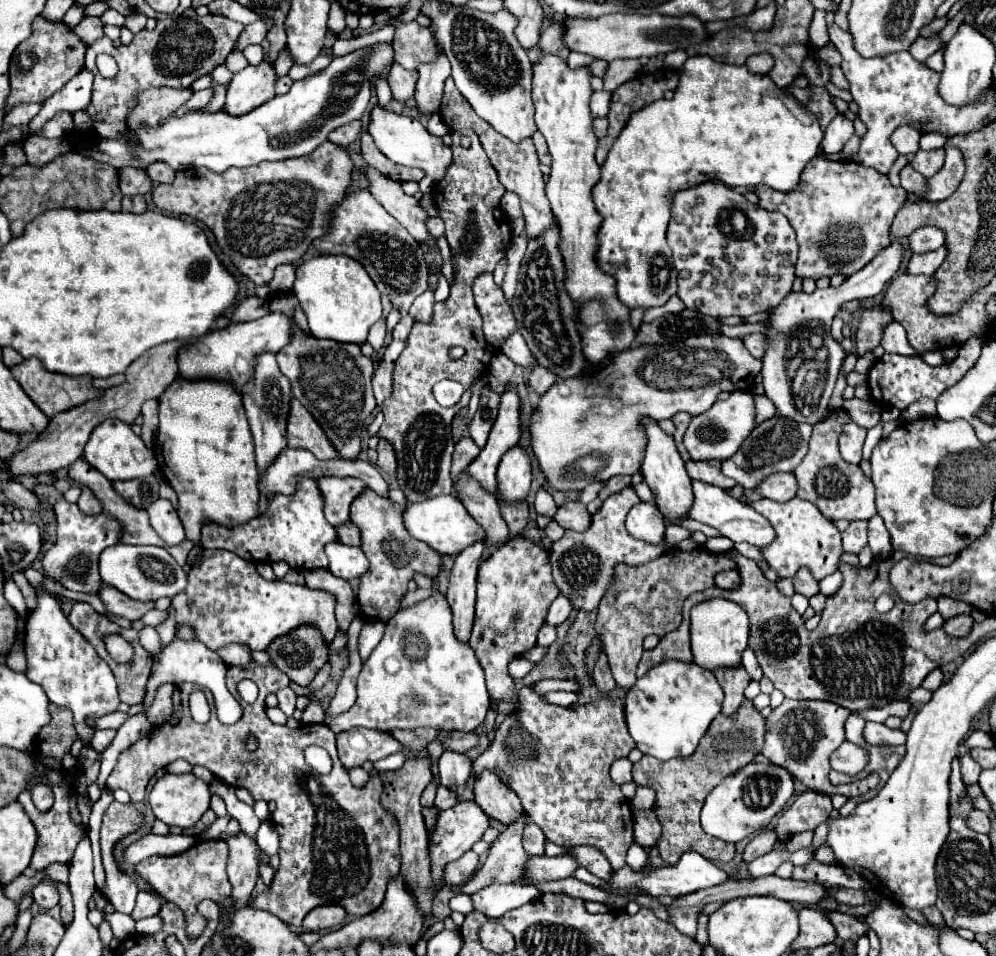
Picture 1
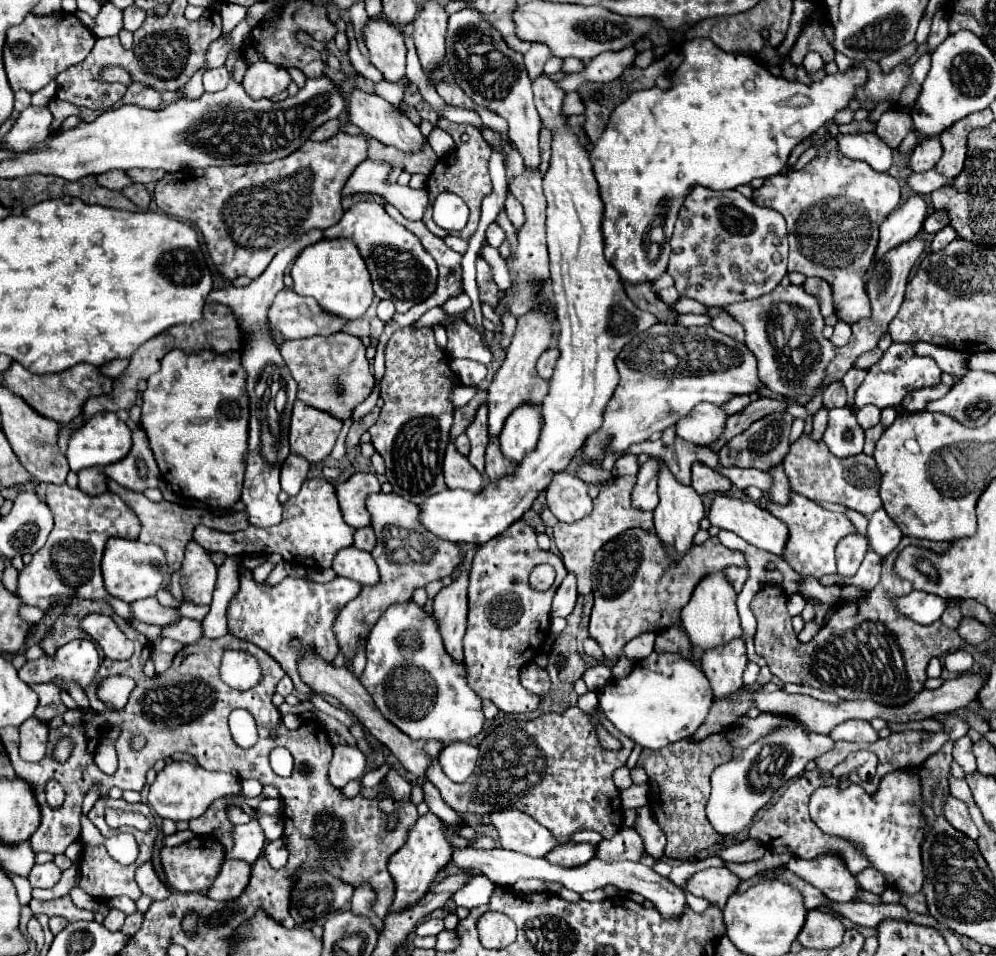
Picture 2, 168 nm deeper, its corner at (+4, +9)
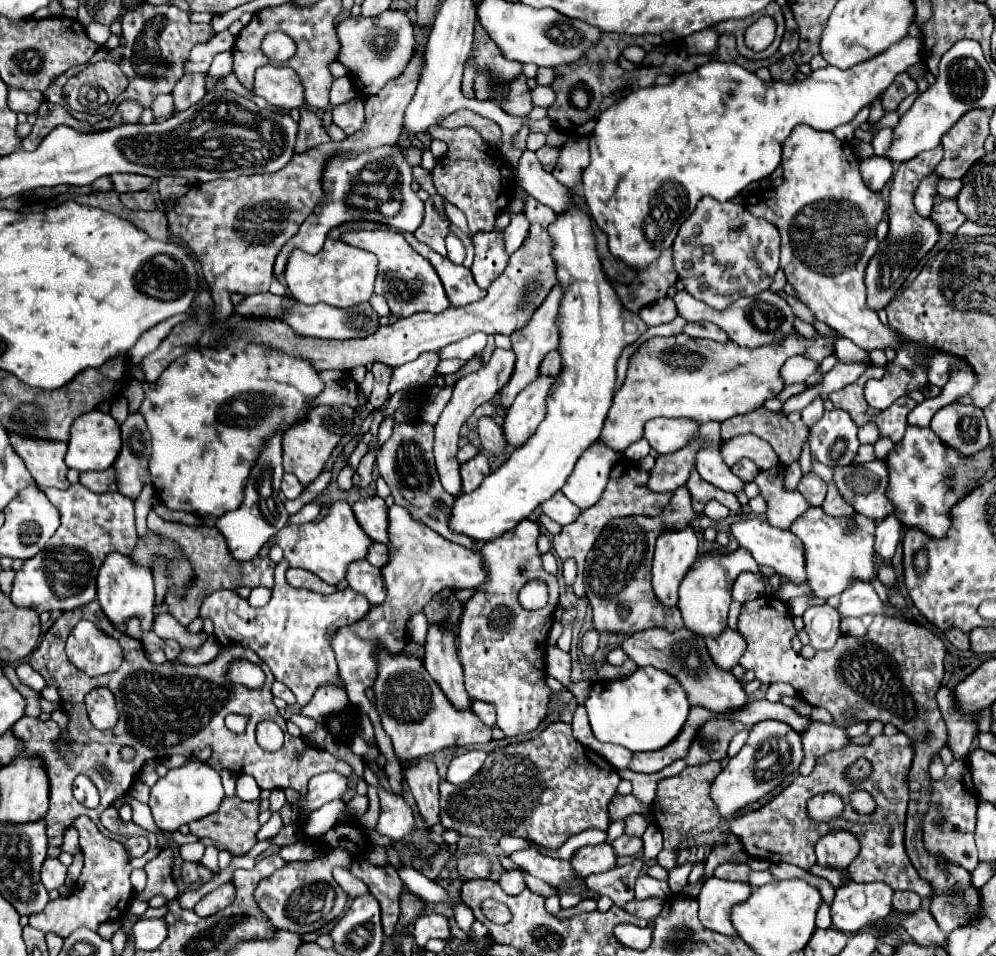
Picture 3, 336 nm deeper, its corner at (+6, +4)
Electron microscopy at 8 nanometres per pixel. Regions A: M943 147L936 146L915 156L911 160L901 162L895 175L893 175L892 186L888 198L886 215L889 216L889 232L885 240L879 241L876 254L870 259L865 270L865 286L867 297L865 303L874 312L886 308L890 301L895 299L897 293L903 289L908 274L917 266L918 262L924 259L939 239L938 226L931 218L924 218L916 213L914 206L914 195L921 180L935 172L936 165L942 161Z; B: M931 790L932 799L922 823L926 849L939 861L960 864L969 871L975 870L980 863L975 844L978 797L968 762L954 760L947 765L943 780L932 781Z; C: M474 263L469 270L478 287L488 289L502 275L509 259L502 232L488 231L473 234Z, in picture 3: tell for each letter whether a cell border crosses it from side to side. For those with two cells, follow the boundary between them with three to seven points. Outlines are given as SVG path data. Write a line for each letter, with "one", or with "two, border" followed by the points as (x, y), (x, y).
A: one
B: one
C: one

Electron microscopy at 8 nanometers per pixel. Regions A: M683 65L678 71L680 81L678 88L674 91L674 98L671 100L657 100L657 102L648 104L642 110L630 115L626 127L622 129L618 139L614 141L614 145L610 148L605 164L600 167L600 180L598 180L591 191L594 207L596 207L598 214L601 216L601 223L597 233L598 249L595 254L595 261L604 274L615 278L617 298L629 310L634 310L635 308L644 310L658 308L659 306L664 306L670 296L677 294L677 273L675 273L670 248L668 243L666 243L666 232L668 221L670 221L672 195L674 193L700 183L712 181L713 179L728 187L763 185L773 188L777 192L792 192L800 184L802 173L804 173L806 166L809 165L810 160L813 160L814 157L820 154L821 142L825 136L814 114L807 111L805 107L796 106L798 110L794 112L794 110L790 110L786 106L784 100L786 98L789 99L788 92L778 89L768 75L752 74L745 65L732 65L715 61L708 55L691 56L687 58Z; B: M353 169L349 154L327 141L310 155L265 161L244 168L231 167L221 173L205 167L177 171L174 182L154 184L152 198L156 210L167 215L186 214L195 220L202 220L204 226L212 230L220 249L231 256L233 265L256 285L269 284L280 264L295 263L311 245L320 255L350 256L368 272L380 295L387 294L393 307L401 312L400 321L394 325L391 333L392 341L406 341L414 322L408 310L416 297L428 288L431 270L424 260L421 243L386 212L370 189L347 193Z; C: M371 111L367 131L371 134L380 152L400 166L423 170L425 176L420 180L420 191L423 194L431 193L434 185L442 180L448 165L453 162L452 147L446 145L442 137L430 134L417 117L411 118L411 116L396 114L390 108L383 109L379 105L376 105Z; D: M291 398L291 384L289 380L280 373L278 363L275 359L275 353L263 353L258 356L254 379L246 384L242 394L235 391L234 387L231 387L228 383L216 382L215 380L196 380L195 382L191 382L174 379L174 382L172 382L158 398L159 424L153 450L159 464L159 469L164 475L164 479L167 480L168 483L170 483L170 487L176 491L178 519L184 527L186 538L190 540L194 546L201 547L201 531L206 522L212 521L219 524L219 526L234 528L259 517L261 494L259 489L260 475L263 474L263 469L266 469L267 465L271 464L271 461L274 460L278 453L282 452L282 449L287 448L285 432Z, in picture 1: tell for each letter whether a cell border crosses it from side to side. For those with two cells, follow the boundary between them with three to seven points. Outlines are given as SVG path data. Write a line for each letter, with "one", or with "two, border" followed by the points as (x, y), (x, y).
A: one
B: two, border (346, 192), (329, 210), (326, 219), (326, 230), (316, 237), (311, 244)
C: one
D: two, border (241, 394), (244, 414), (253, 437), (255, 463), (259, 475)

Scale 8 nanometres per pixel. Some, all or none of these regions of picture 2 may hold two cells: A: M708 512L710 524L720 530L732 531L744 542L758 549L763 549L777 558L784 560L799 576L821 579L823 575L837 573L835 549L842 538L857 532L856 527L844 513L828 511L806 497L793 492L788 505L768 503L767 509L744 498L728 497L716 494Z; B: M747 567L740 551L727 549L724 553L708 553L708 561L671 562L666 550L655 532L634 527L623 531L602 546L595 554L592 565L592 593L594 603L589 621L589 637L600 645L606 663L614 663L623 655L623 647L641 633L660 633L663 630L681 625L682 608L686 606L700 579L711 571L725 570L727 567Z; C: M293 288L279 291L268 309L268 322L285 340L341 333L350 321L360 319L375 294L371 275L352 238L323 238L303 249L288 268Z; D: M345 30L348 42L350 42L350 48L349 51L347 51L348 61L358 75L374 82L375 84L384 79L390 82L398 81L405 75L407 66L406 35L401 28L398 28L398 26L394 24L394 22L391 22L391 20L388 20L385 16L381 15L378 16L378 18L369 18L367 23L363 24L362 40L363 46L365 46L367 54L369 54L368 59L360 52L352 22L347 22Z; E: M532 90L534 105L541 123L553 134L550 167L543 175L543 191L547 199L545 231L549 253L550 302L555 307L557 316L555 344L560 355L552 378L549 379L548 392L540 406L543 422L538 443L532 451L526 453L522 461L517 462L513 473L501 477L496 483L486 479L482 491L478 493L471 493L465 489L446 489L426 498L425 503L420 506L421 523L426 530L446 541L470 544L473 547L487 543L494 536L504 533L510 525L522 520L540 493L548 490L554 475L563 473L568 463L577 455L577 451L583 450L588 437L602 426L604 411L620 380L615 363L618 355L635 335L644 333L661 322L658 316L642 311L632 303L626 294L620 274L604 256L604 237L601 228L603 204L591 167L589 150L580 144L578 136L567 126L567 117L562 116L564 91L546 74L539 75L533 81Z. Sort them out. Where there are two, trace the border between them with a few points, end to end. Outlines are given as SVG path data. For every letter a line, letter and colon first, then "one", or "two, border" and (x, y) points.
A: two, border (766, 509), (788, 528), (788, 540), (784, 547), (783, 557)
B: one
C: two, border (293, 288), (297, 294), (312, 297), (331, 313), (338, 314), (349, 321)
D: two, border (368, 59), (376, 69), (383, 79)
E: one

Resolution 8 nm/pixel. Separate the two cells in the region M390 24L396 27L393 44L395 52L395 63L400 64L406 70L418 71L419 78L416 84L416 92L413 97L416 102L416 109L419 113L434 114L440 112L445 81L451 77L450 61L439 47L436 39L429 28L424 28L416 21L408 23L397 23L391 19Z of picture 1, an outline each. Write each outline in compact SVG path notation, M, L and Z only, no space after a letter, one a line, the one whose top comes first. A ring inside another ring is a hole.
M391 19L390 24L396 27L393 44L395 63L406 70L418 70L422 64L438 59L439 47L429 28L424 28L416 21L397 23Z
M440 50L438 59L422 64L417 71L419 78L413 97L416 109L430 115L440 112L445 81L451 77L450 61Z

